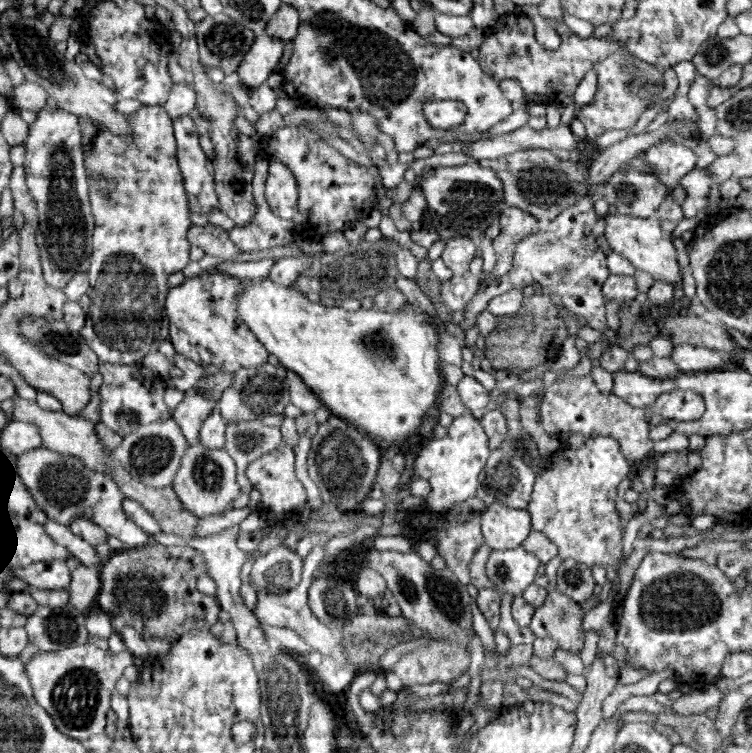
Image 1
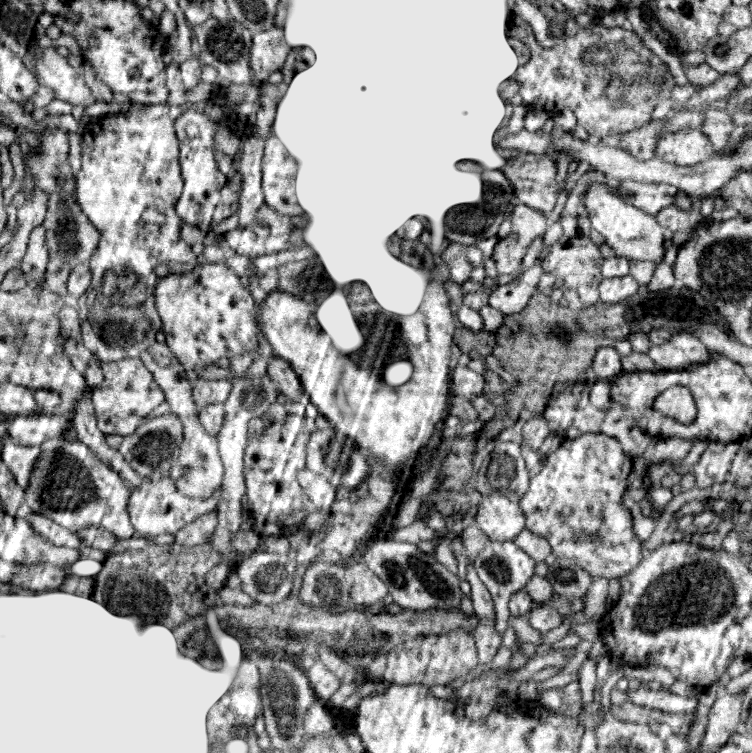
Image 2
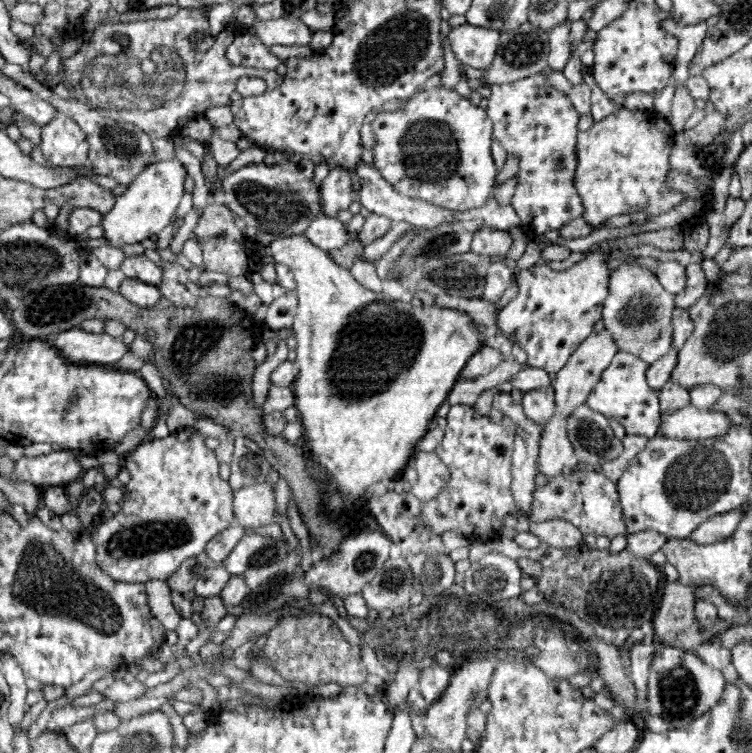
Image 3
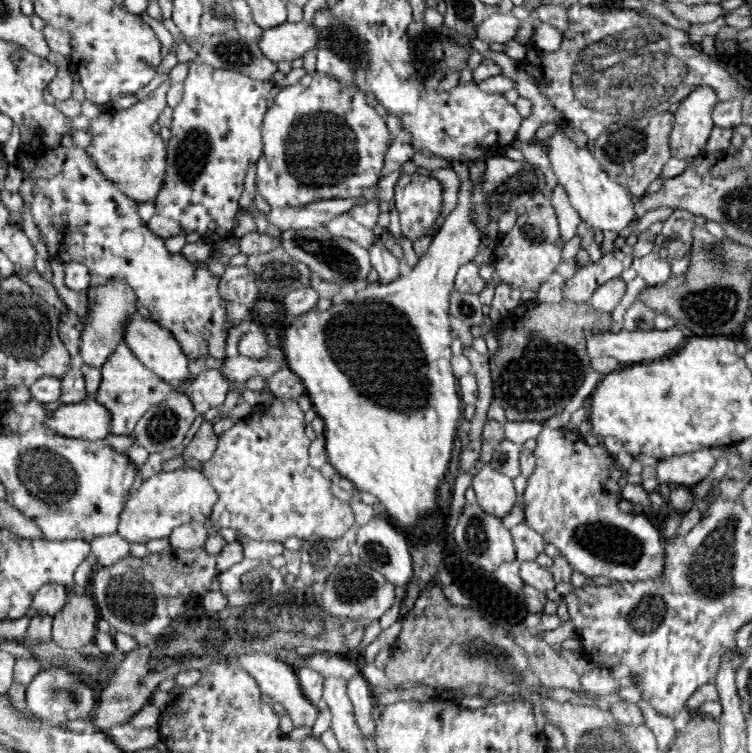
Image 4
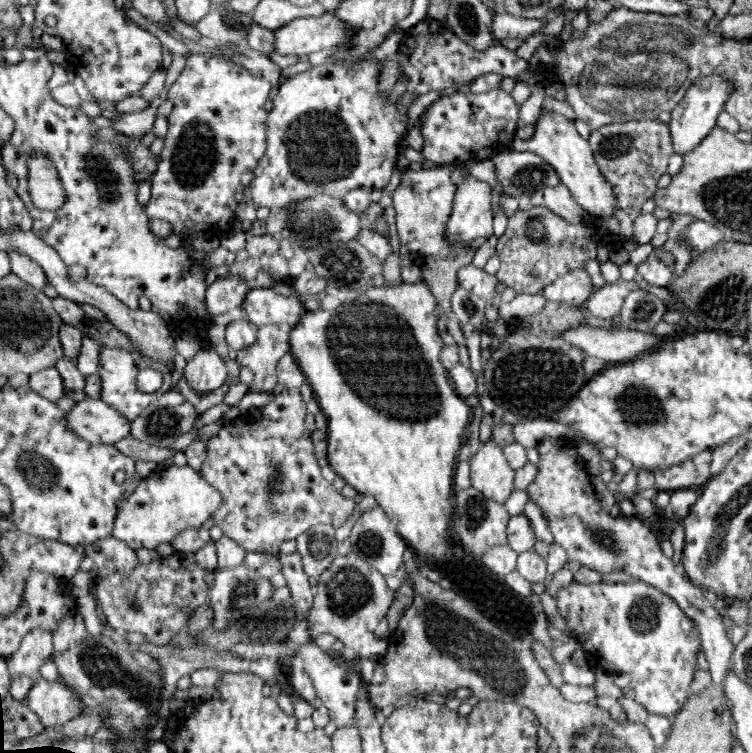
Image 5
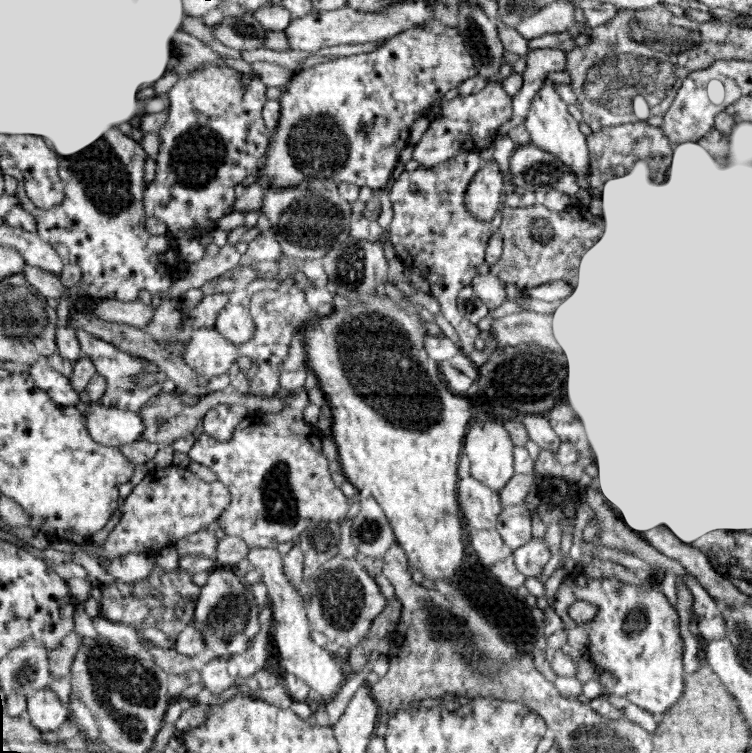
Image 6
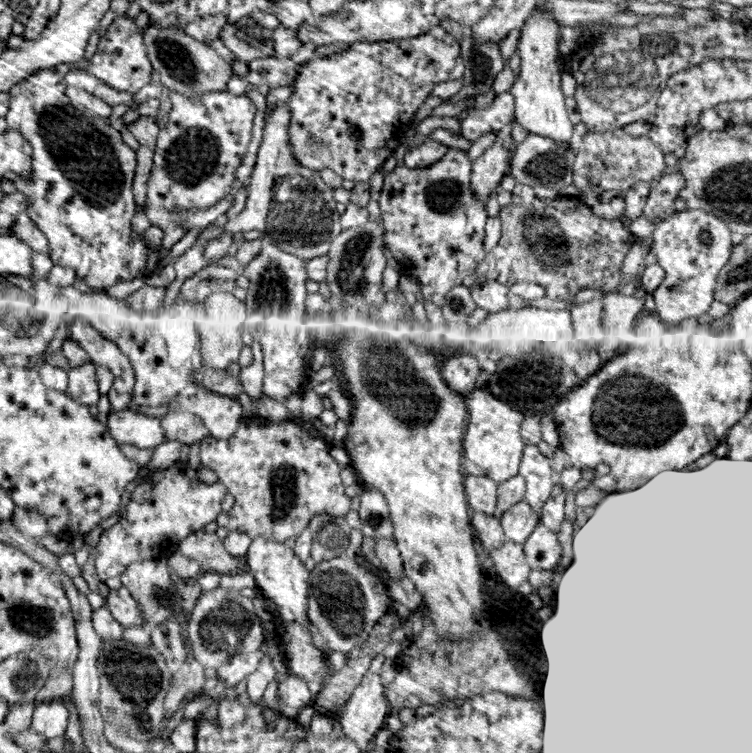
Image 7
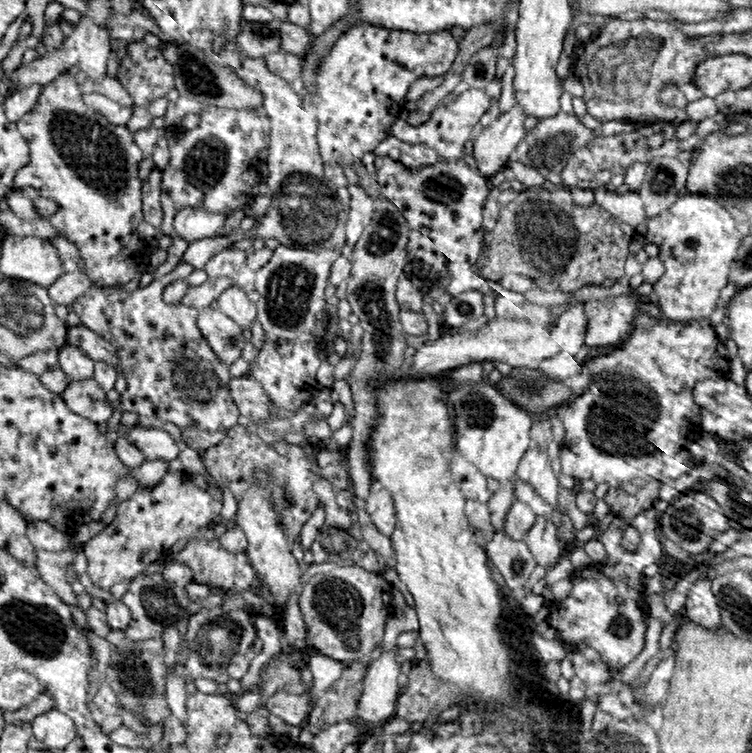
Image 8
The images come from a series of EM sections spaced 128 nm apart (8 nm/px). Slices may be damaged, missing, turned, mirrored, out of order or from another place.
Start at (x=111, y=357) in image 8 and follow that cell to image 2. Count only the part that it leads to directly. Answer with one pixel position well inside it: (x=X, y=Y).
(x=129, y=393)

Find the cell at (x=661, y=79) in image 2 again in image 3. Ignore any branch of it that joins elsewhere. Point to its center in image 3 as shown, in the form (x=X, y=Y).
(x=145, y=72)

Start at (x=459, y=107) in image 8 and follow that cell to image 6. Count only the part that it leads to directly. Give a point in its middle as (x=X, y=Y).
(x=540, y=62)

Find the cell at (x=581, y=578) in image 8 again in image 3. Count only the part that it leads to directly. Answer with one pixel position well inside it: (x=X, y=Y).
(x=33, y=592)

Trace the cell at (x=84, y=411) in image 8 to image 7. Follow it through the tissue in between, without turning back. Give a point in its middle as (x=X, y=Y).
(x=83, y=388)

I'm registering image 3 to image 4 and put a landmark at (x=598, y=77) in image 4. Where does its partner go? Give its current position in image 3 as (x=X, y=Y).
(x=153, y=77)

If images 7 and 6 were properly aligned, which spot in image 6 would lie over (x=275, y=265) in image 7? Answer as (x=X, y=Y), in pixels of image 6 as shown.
(x=281, y=265)

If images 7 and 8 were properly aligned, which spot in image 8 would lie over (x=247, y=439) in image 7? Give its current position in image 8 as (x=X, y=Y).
(x=250, y=446)

